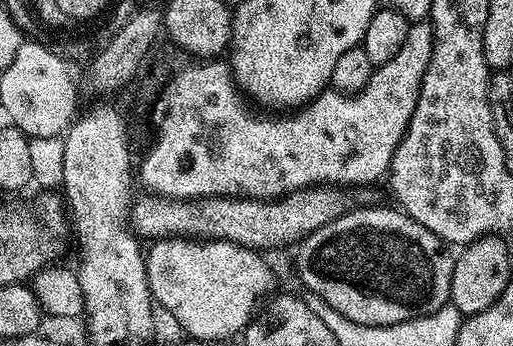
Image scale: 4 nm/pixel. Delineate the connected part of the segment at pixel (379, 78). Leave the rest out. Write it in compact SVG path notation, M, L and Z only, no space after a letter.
M430 19L416 20L411 25L409 34L405 38L405 46L401 46L399 53L392 58L392 60L386 60L384 64L378 65L374 70L375 73L371 76L371 81L364 86L360 92L355 92L352 96L346 96L343 92L331 92L332 90L324 90L310 101L306 106L300 107L292 116L258 116L249 105L243 101L245 99L244 93L241 91L240 85L237 83L236 77L233 75L232 69L228 67L226 63L220 62L218 59L212 58L207 63L207 68L201 68L201 80L191 76L191 86L179 90L181 94L181 100L187 102L189 106L193 104L197 108L197 114L201 118L209 118L209 127L213 129L213 140L215 140L215 146L211 150L211 166L207 164L199 164L195 166L197 174L195 174L195 190L191 190L189 194L201 194L204 198L242 198L244 200L262 200L273 201L276 198L283 198L285 195L295 191L301 191L306 188L314 188L316 186L349 186L345 184L371 184L374 180L379 180L388 175L391 167L391 159L393 154L397 150L397 146L401 142L401 138L407 132L407 123L411 120L413 110L417 106L417 98L419 97L419 91L423 85L423 75L425 70L429 66L431 61L431 55L433 54L433 46L435 45L435 31L431 28Z

